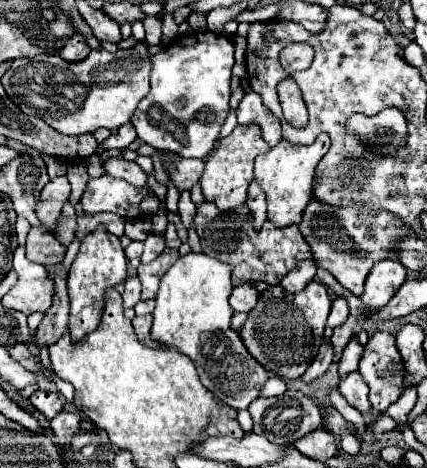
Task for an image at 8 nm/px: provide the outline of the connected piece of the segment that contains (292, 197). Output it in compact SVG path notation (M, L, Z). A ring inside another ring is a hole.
M319 134L311 146L295 146L287 140L281 140L269 152L259 154L255 158L255 180L267 194L267 216L279 228L299 224L303 208L313 198L313 184L315 184L315 168L319 160L329 150L329 136Z

